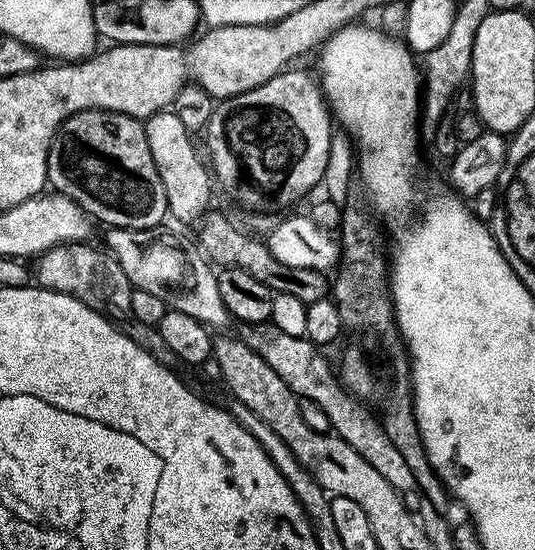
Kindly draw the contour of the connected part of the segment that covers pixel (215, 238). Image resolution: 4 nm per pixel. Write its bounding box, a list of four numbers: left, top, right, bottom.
[201,214,329,305]

